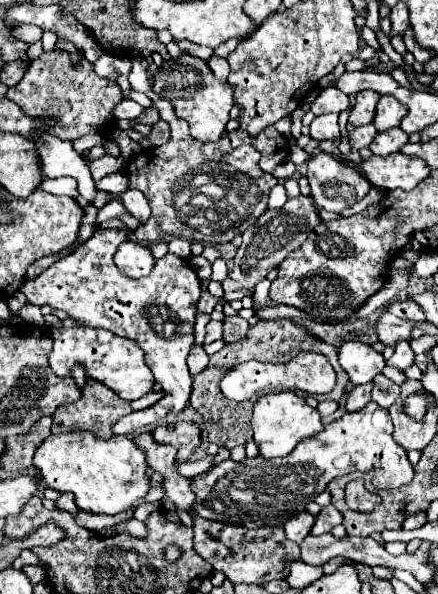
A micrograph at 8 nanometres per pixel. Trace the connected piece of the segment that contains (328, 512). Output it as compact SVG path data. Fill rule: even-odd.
M327 505L323 507L323 511L315 517L315 525L311 529L311 535L323 535L323 533L329 533L333 527L337 527L341 523L341 513L333 507L333 505Z

